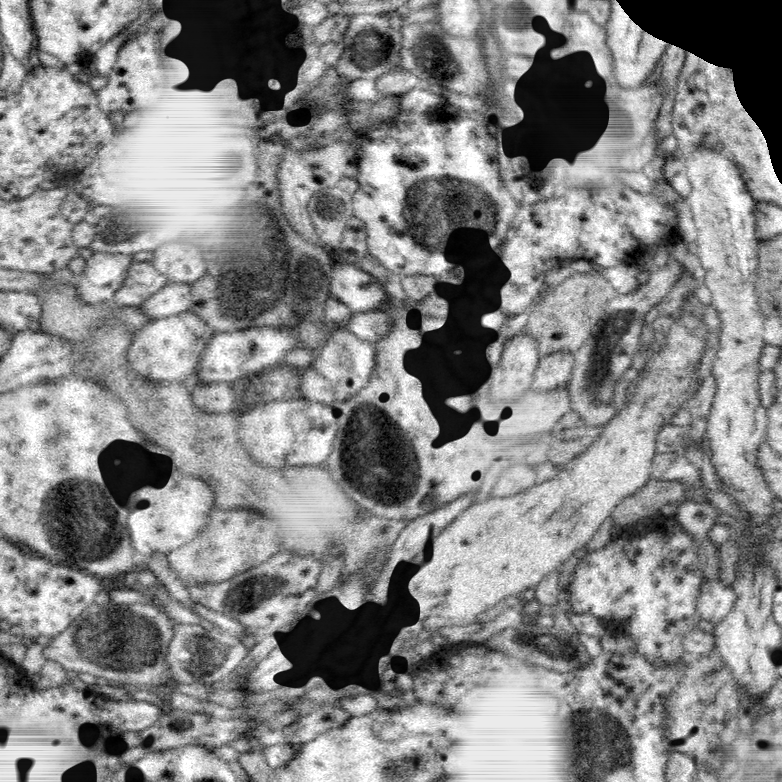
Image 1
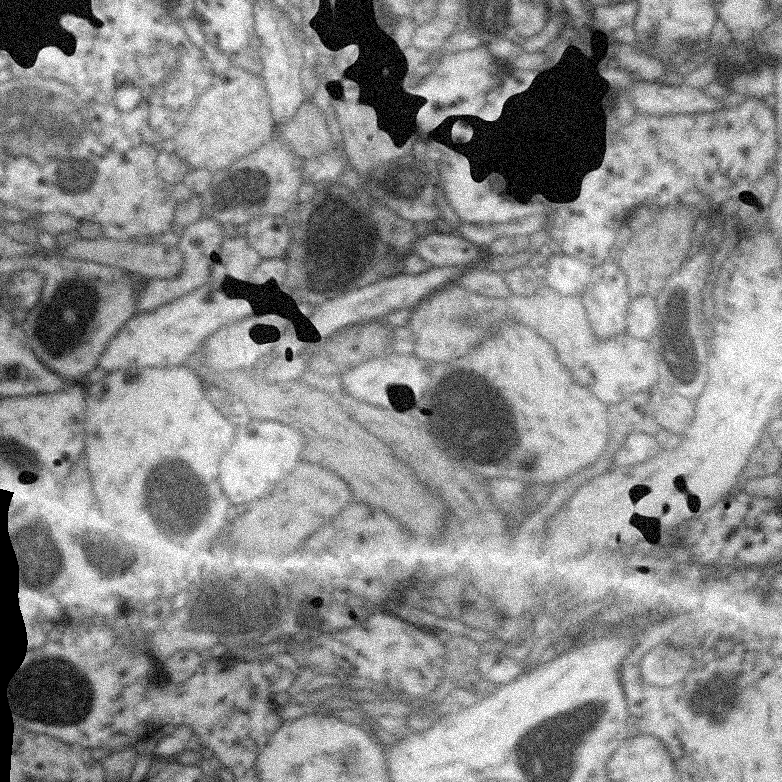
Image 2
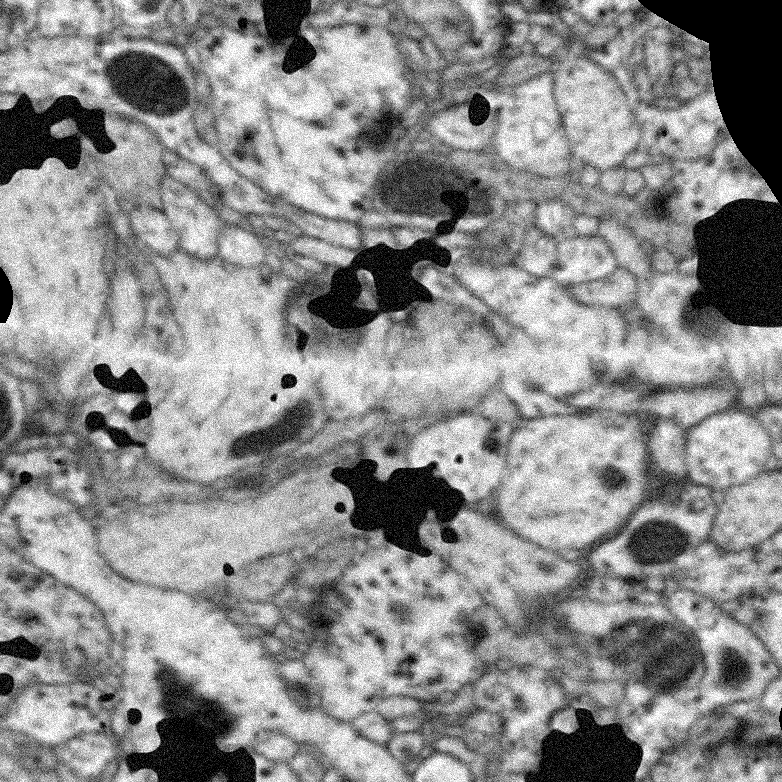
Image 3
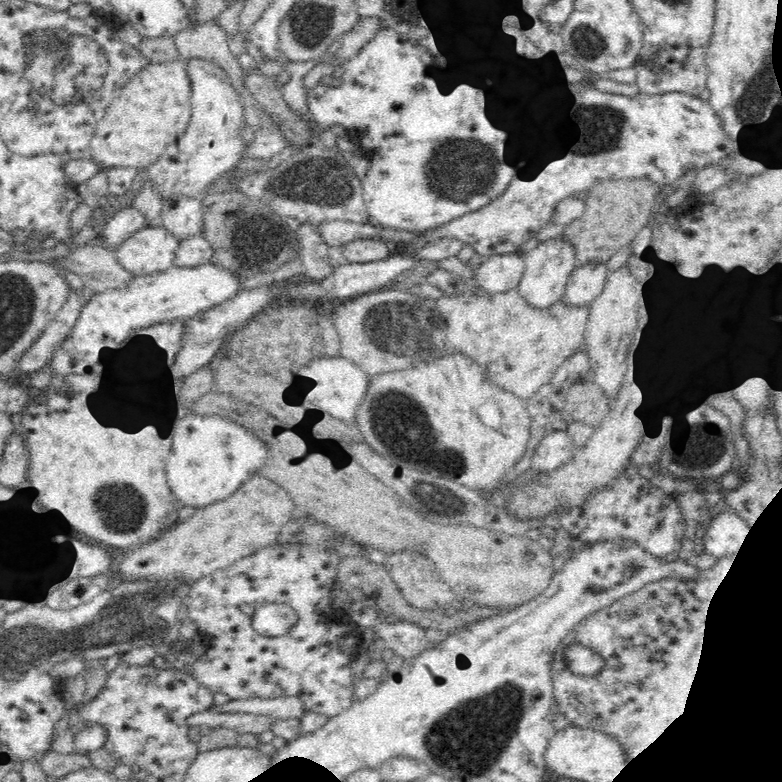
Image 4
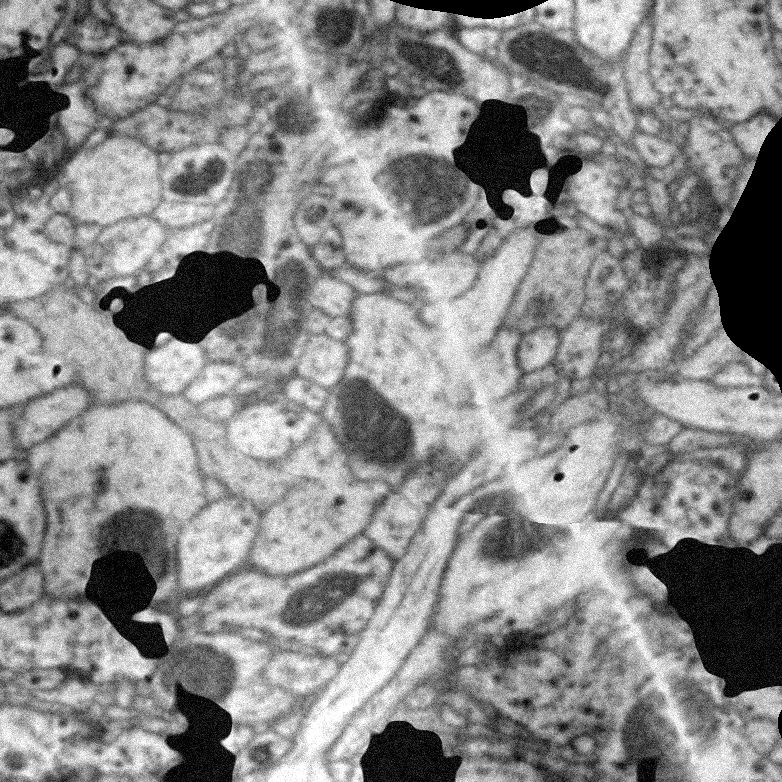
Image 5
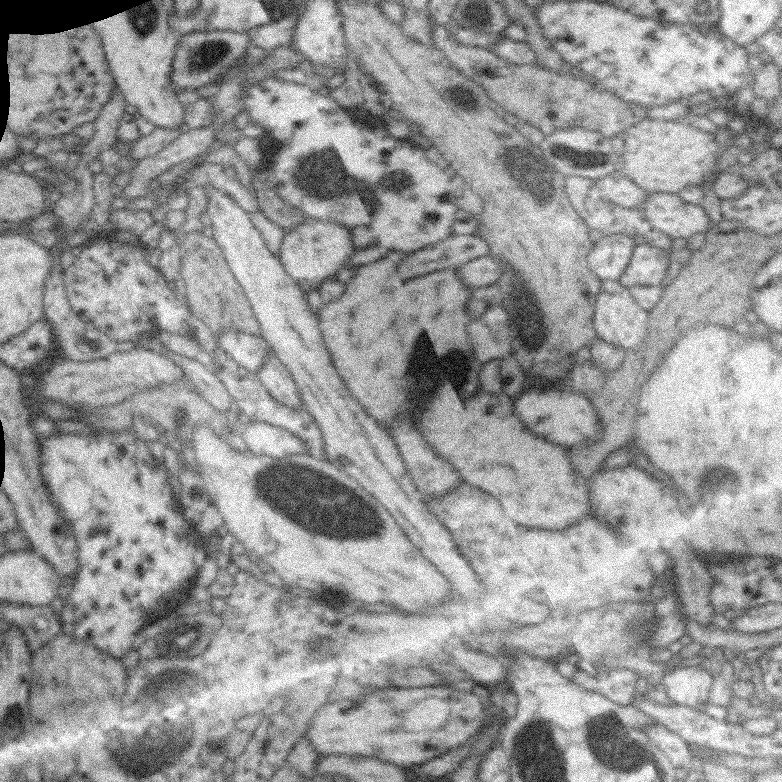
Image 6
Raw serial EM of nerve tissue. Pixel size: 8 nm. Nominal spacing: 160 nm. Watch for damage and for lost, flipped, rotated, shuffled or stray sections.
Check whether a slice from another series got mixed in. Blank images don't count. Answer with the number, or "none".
none

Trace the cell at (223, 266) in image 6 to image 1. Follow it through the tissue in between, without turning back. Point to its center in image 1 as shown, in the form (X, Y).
(563, 320)

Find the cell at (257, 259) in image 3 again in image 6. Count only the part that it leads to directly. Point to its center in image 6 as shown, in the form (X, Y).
(313, 250)

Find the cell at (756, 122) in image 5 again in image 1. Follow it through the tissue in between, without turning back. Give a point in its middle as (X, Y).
(772, 220)

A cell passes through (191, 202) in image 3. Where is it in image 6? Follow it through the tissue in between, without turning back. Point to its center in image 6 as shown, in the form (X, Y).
(275, 378)

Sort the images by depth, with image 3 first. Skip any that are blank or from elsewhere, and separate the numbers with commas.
3, 4, 2, 1, 5, 6

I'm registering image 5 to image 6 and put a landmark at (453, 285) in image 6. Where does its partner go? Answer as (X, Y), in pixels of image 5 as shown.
(345, 304)

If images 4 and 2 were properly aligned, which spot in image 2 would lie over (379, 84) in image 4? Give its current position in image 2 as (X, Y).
(450, 91)

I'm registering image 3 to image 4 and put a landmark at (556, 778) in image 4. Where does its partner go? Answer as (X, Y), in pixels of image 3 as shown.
(114, 738)

